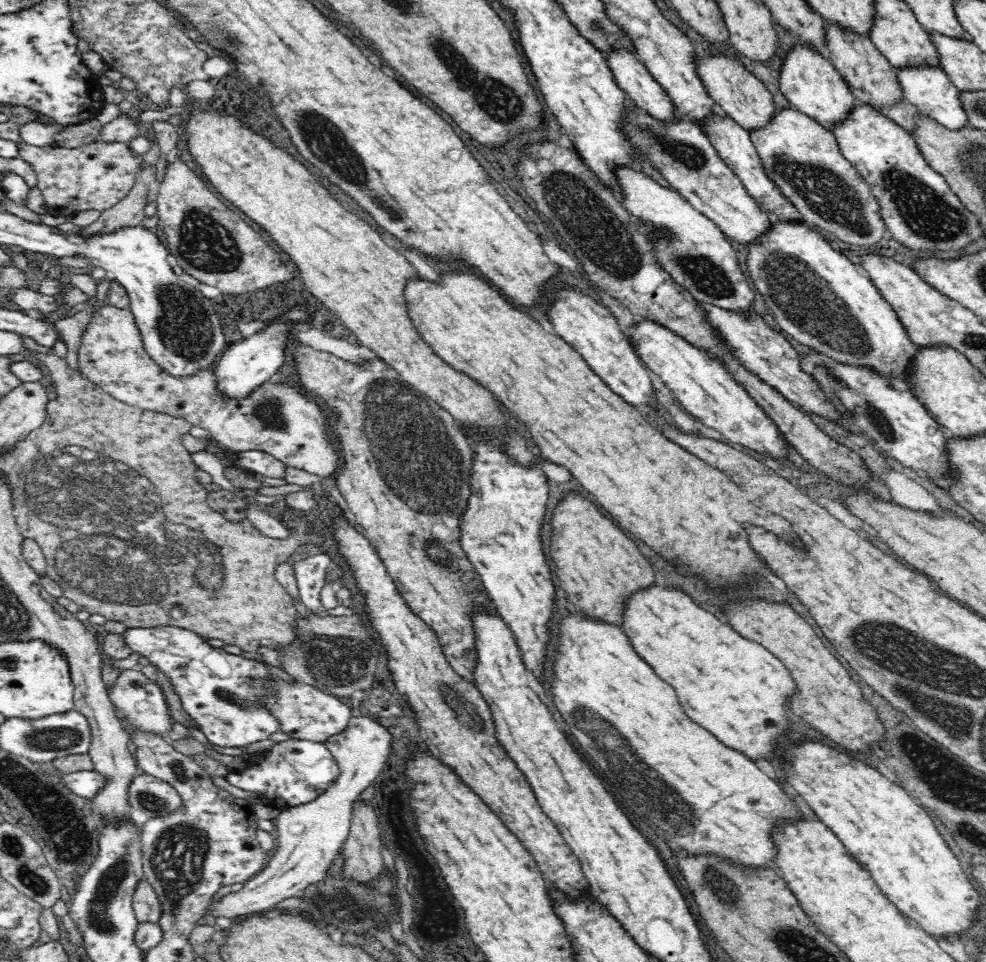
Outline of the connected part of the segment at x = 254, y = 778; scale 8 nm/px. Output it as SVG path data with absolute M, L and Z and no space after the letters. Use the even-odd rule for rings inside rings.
M291 738L276 742L263 752L249 755L246 766L242 770L228 773L225 779L232 786L256 793L261 802L283 810L313 802L333 786L338 775L337 760L324 743Z

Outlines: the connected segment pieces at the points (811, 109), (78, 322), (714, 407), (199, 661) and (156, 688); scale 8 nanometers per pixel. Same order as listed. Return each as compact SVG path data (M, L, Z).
M798 40L787 51L778 73L780 73L778 76L780 92L791 106L812 117L821 125L825 125L828 129L830 125L846 118L856 102L855 97L851 94L851 88L828 57L801 40Z
M97 298L89 300L88 303L90 302L90 306L88 306L87 310L82 310L83 312L78 312L74 316L69 316L56 322L53 321L58 336L66 344L67 366L68 368L72 368L74 372L78 372L78 374L82 374L82 370L80 369L76 352L80 345L82 334L84 334L86 326L92 318L93 309L96 307L96 300Z
M638 317L631 329L632 336L628 338L640 361L660 377L690 414L724 434L730 444L740 444L774 458L788 454L776 423L768 418L762 407L734 380L718 359L712 359L704 349L672 333L659 322Z
M175 626L127 628L124 643L133 652L140 652L145 662L159 668L172 680L183 708L198 723L201 737L218 746L248 746L278 732L278 719L258 705L258 696L266 694L262 685L250 685L250 676L271 676L266 665L209 646L205 638L191 630Z
M139 667L120 672L120 676L107 687L107 693L114 714L128 733L128 738L136 733L166 736L176 722L170 715L162 687L146 677Z

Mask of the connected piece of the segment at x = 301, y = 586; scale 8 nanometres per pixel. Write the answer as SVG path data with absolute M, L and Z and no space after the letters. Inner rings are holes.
M319 553L313 556L300 554L292 566L298 587L298 596L313 614L324 616L320 603L320 590L325 585L326 568L330 556Z

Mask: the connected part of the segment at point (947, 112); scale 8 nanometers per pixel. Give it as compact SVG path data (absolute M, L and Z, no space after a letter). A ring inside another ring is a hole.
M914 64L913 66L894 67L896 81L900 83L903 98L910 104L916 105L922 115L929 116L950 130L958 130L966 126L968 119L960 105L960 90L944 74L940 66L931 64Z

